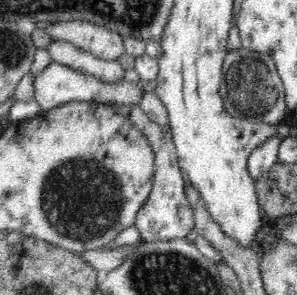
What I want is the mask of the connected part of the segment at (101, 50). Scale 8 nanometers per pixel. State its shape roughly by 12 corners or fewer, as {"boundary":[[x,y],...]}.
{"boundary":[[88,21],[47,22],[65,40],[107,60],[126,53],[124,39]]}

